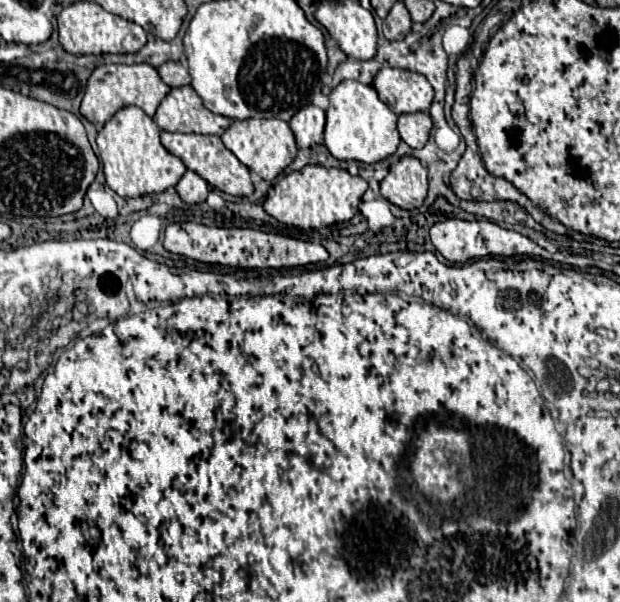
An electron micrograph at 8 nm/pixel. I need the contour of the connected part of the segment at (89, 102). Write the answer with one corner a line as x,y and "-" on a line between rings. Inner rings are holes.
104,64
98,66
92,76
88,78
88,86
86,86
86,94
82,98
82,106
80,106
80,114
92,122
92,124
104,124
106,120
110,120
120,108
124,106
138,106
142,108
148,116
154,116
158,104
162,102
162,98
170,92
170,86
166,86
158,74
158,70
150,64

